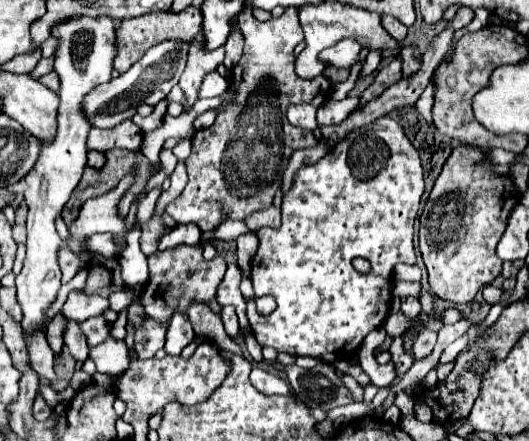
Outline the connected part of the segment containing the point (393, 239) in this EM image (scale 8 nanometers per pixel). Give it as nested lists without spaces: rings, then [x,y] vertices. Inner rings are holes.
[[[379,118],[373,122],[373,126],[367,132],[353,132],[347,134],[327,156],[323,156],[319,162],[315,164],[305,164],[299,168],[299,172],[295,174],[293,186],[289,188],[289,192],[285,192],[283,202],[281,202],[281,210],[283,210],[283,218],[281,218],[281,226],[275,228],[259,228],[257,238],[259,238],[259,248],[251,260],[251,282],[253,282],[253,290],[255,290],[255,298],[261,296],[273,296],[277,300],[277,308],[263,316],[257,312],[255,306],[255,298],[247,302],[247,318],[251,324],[251,332],[257,338],[257,342],[261,346],[271,346],[277,352],[287,352],[291,356],[313,356],[319,358],[323,362],[337,362],[337,360],[347,360],[347,356],[353,356],[361,342],[365,340],[365,336],[379,328],[385,318],[389,316],[391,310],[391,288],[393,288],[393,268],[395,264],[403,262],[403,264],[415,264],[415,250],[413,250],[413,224],[415,224],[415,216],[419,210],[419,198],[423,194],[423,166],[419,160],[417,150],[413,148],[413,144],[409,142],[409,138],[405,136],[403,128],[391,120],[391,118]],[[353,258],[365,258],[371,264],[371,270],[367,274],[361,274],[353,268],[351,260]]]

